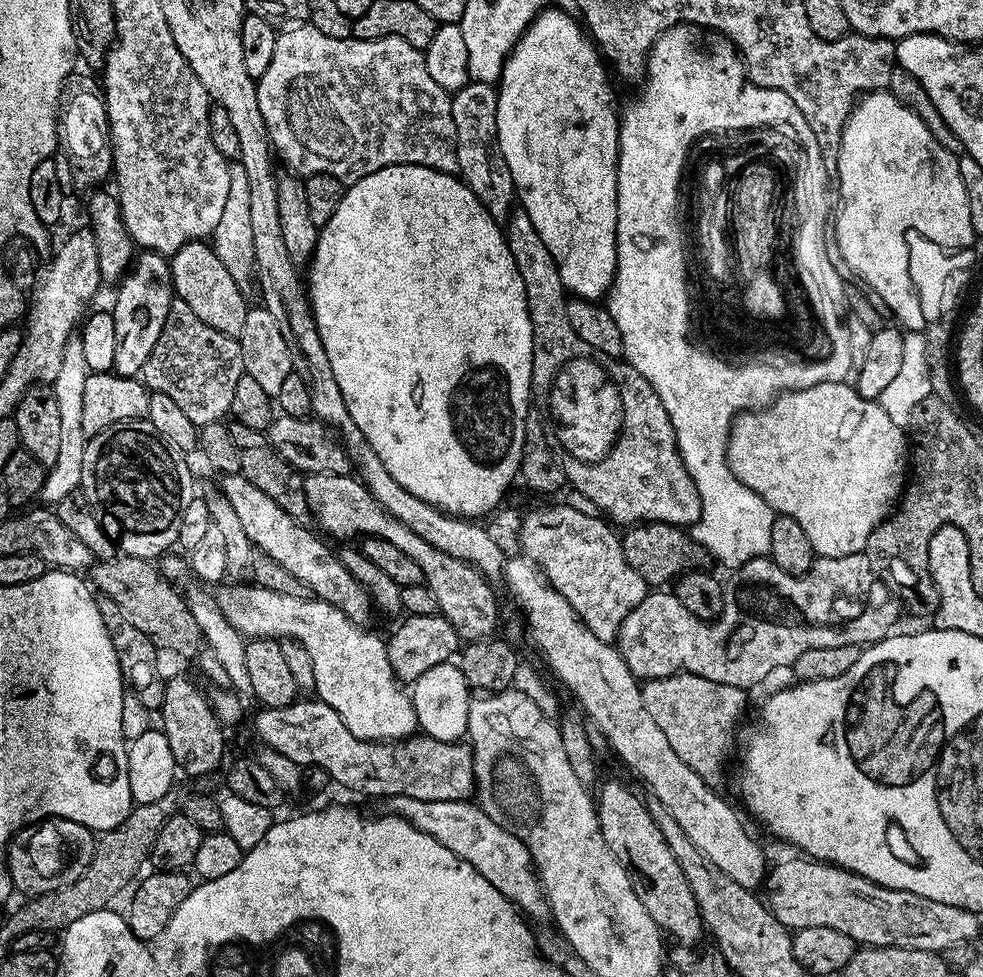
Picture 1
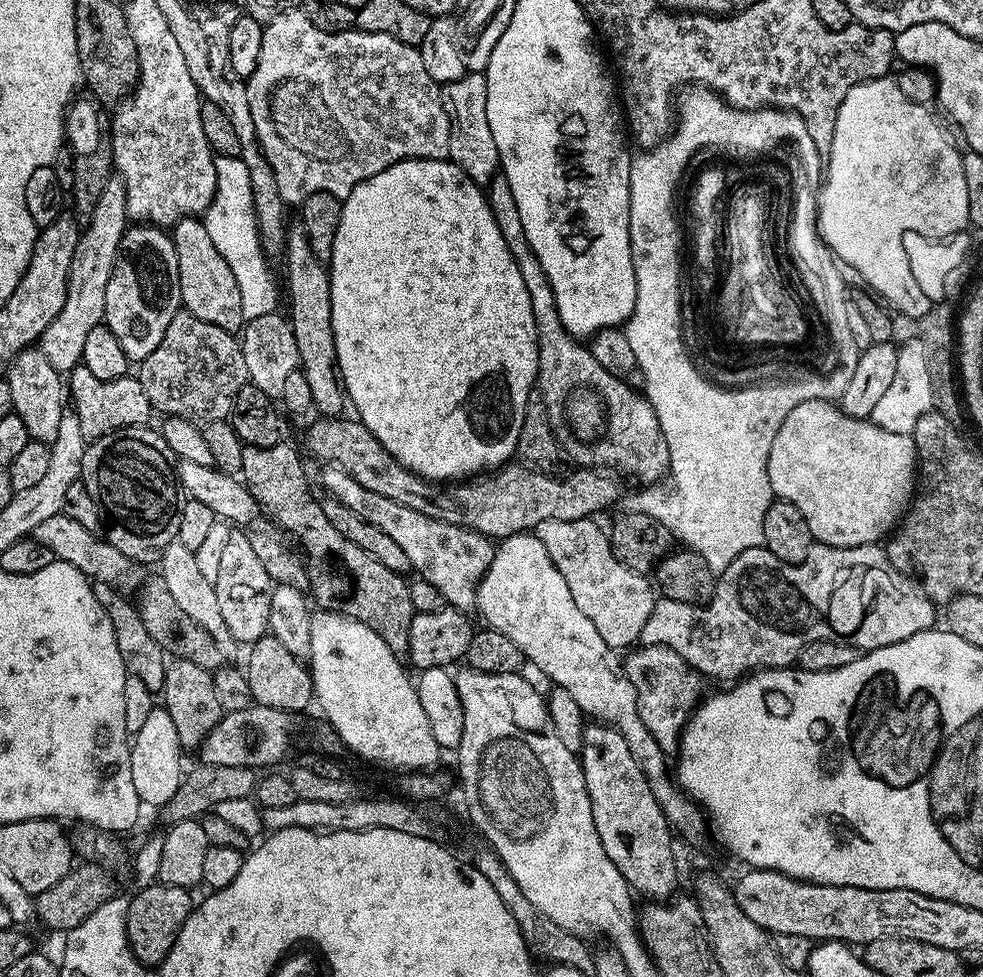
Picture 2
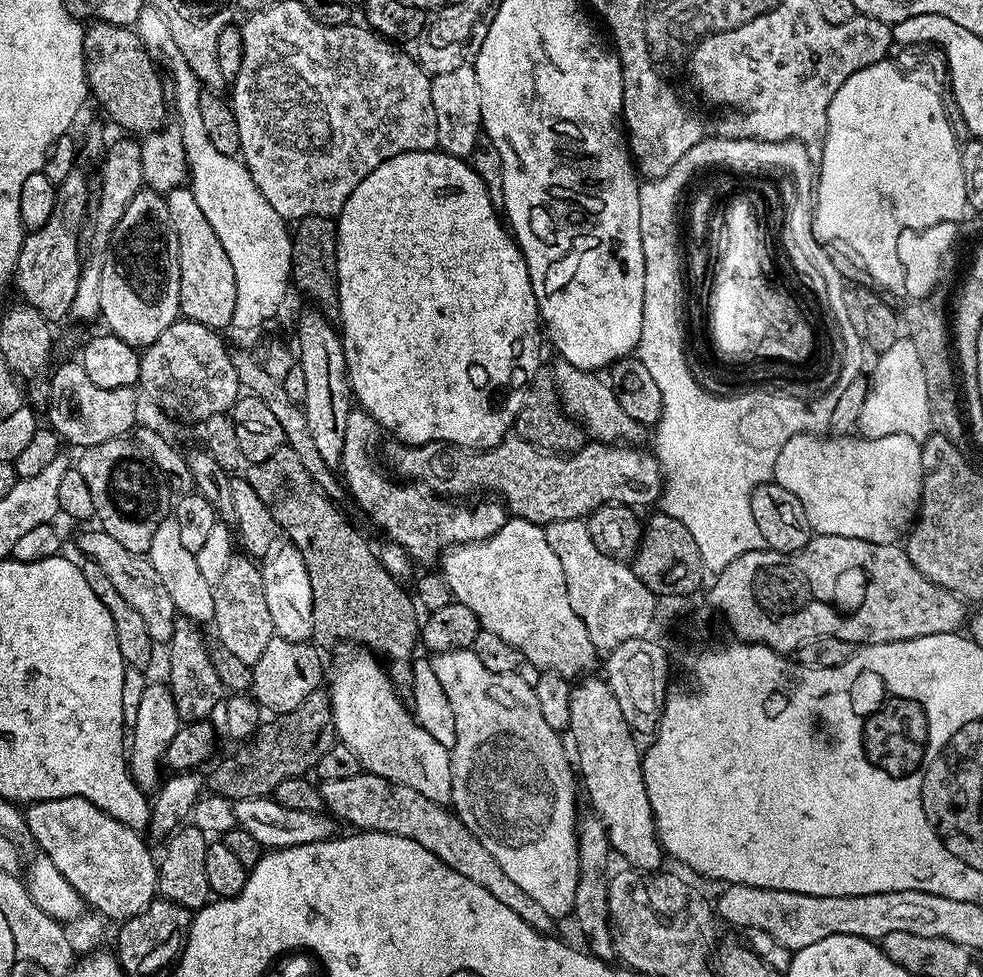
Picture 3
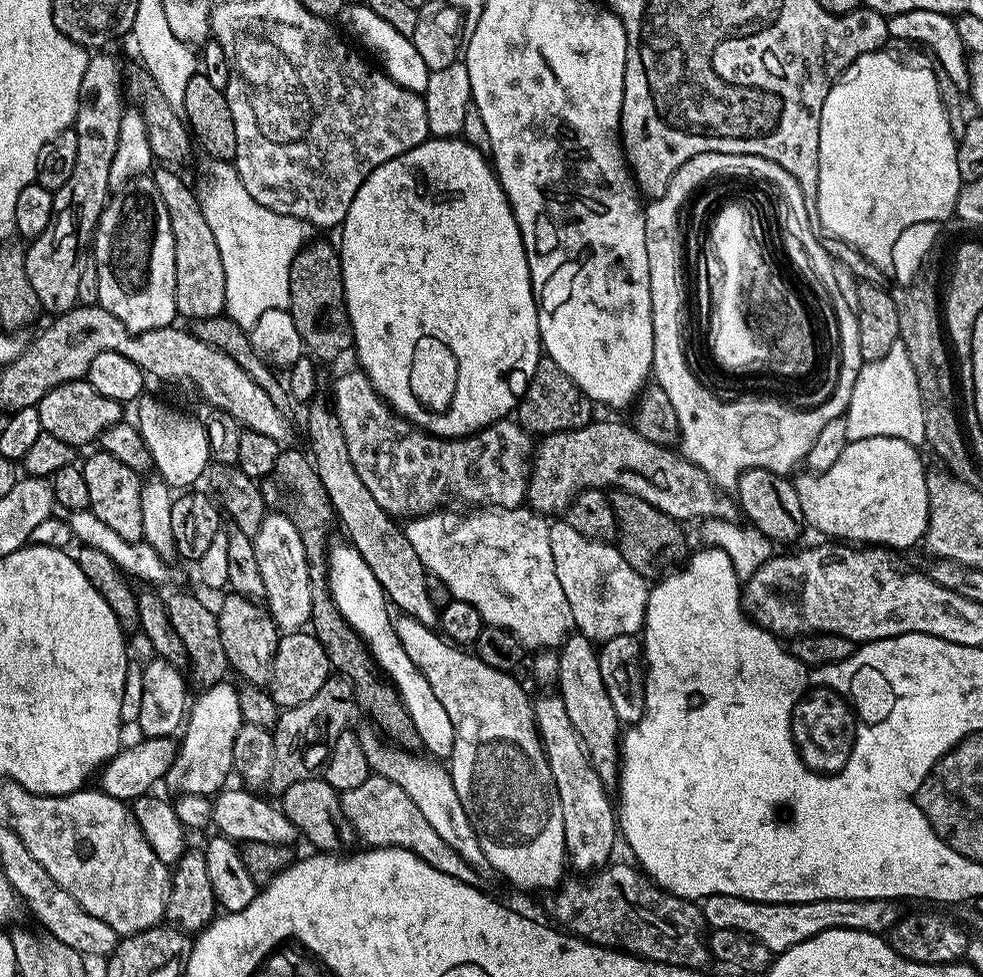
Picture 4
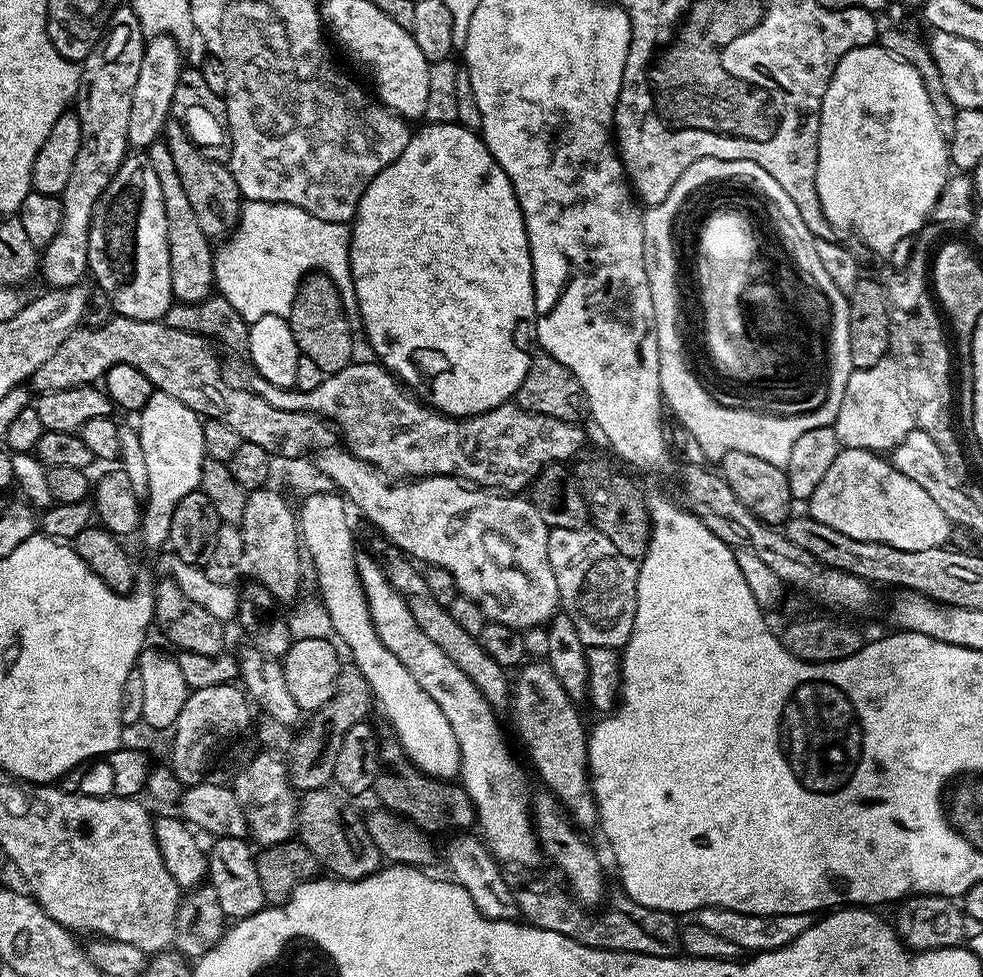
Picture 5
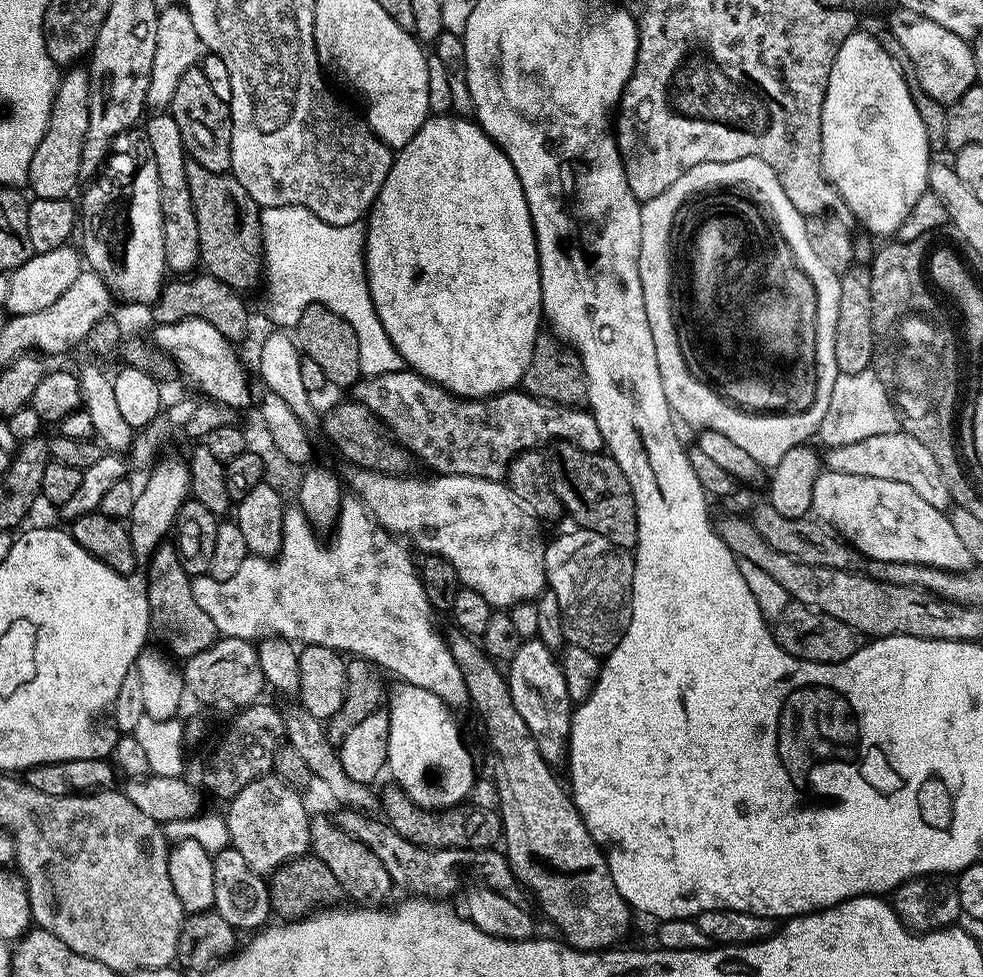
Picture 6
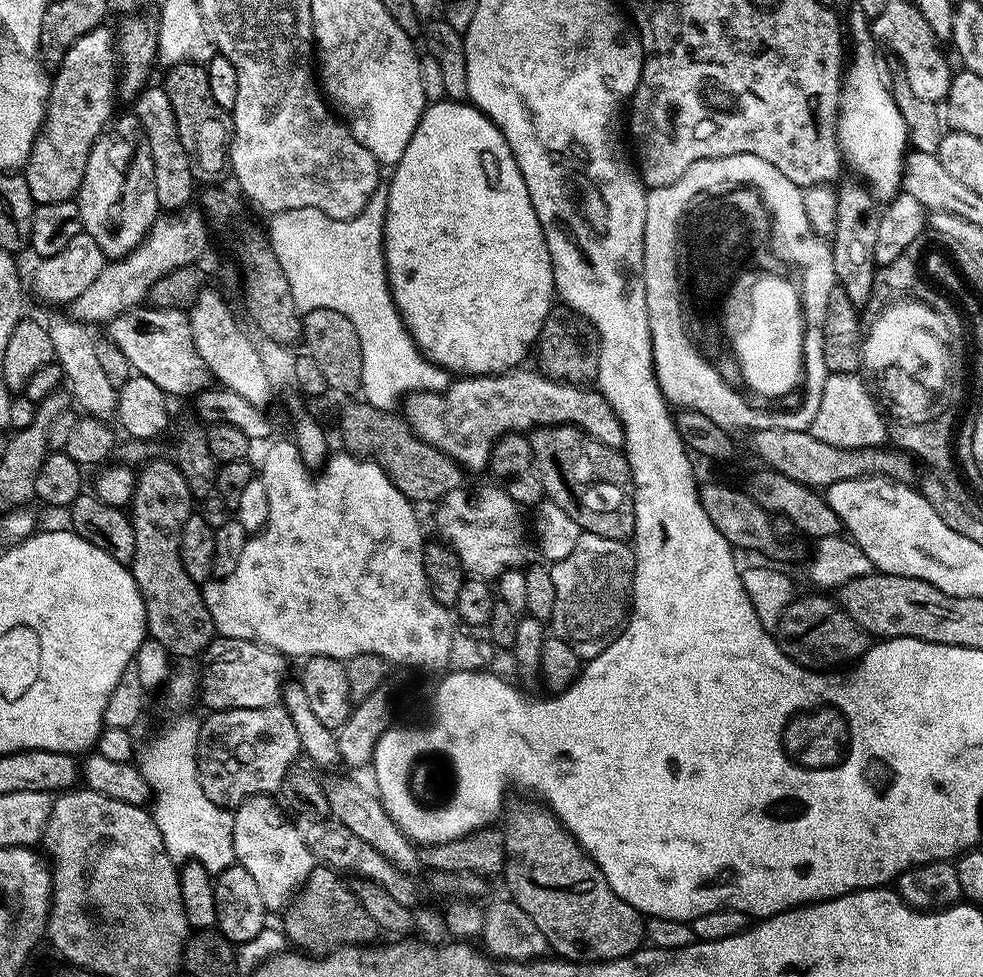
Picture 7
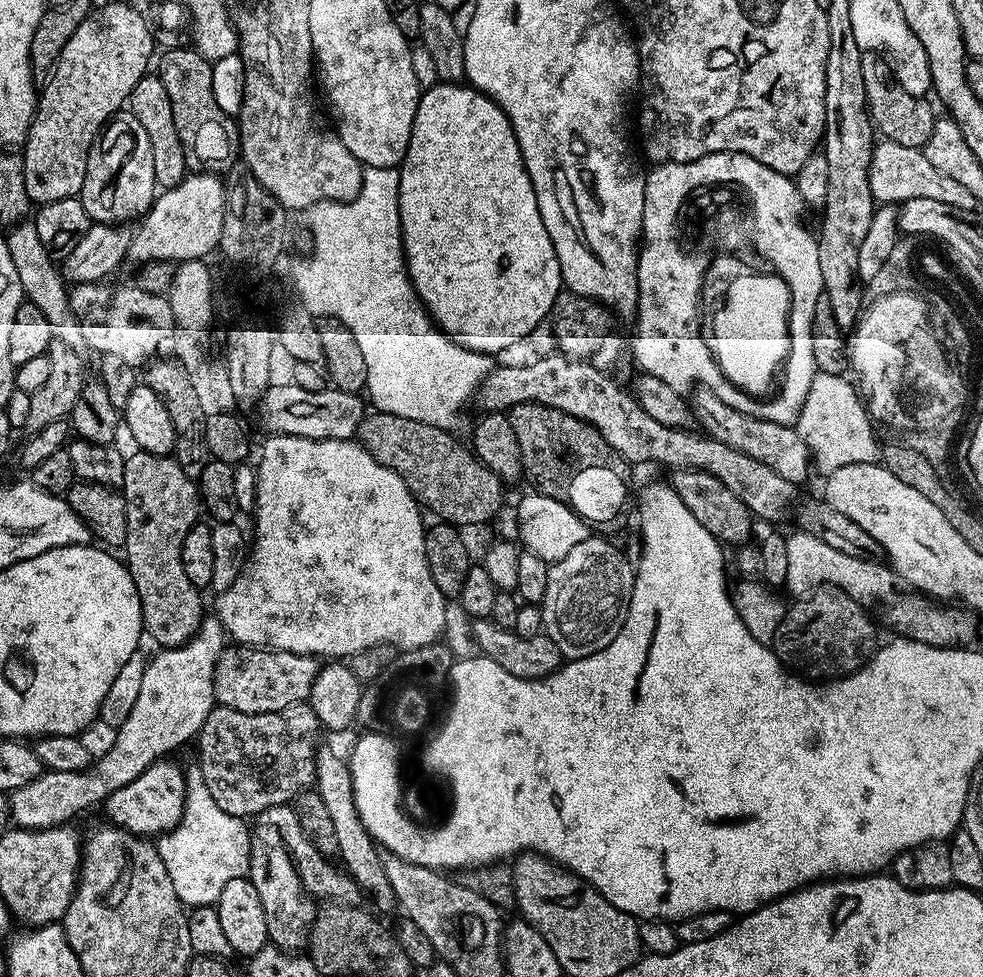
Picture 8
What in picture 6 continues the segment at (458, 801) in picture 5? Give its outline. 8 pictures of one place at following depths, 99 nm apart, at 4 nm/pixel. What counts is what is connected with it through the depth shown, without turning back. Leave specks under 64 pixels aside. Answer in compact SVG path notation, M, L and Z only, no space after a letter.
M389 786L378 796L378 804L384 812L383 819L398 834L410 842L414 842L423 848L475 848L483 850L499 845L502 840L504 827L499 815L487 816L480 808L475 808L472 802L456 805L455 808L433 810L430 808L419 808L401 788Z

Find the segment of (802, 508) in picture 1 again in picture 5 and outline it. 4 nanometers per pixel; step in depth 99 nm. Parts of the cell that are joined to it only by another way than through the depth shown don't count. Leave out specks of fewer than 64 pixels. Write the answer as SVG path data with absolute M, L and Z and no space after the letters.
M841 447L838 458L834 458L834 466L826 470L826 478L818 483L817 489L806 501L806 507L807 515L831 526L833 530L842 530L842 534L847 534L849 538L858 538L862 542L886 542L886 546L894 546L898 550L943 548L949 543L948 535L954 529L948 513L938 506L938 502L934 502L923 484L900 473L891 459L865 448Z

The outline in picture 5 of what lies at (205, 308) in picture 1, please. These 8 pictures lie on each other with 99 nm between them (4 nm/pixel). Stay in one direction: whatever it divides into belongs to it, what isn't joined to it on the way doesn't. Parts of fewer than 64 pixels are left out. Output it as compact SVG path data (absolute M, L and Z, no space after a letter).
M162 142L149 146L146 150L148 161L158 174L158 186L162 186L162 206L166 206L166 238L170 250L170 286L173 301L182 304L202 303L213 295L216 279L214 278L214 244L198 226L194 206L182 190L182 178L178 178L178 166L174 166L174 154Z

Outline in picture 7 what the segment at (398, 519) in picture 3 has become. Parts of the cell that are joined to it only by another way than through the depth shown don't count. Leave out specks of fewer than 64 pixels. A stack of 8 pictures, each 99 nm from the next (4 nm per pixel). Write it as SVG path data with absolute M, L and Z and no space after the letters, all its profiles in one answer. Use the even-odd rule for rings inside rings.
M137 306L109 320L106 331L107 339L112 340L129 360L131 371L150 378L165 395L190 398L211 385L211 372L194 346L192 328L183 309ZM539 370L497 372L495 376L456 378L440 392L414 392L402 404L408 425L434 450L442 450L465 473L485 471L497 440L507 432L527 433L551 424L573 424L598 442L617 450L624 447L624 427L610 402L592 386L562 384Z

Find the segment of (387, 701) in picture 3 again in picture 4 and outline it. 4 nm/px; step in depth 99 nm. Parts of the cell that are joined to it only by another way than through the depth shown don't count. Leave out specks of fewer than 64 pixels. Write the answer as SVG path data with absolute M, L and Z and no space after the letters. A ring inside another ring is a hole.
M376 740L363 741L365 754L368 756L371 771L378 776L390 778L390 782L398 782L406 794L410 794L414 806L422 810L426 822L438 830L438 838L450 846L463 858L471 868L484 870L488 868L486 854L482 854L482 846L478 842L478 834L474 834L474 826L470 826L470 818L466 818L466 810L462 810L462 802L458 802L458 794L454 790L451 771L444 768L439 759L429 758L427 755L415 756L412 750L403 747L389 746L387 743L379 744ZM385 744L385 745L384 745ZM392 747L392 748L387 748Z

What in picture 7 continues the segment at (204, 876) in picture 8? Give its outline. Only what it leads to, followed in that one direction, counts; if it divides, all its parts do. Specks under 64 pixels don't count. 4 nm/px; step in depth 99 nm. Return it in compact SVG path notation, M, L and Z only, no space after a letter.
M182 716L154 739L140 754L136 765L154 791L152 813L168 855L176 864L196 860L211 874L219 874L235 863L233 813L207 798L198 778L197 750L201 721Z

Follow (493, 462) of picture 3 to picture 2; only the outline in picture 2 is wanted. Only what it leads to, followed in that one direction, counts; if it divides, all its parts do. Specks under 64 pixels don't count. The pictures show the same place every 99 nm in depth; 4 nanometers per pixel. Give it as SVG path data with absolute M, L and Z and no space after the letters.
M316 418L311 421L308 448L316 460L336 464L346 470L358 486L366 486L366 490L374 490L374 494L382 494L382 498L402 502L402 506L410 506L410 510L418 510L418 514L426 514L426 518L450 522L489 538L535 530L547 520L587 520L595 517L595 512L615 505L622 496L621 477L615 471L600 466L580 466L567 474L548 476L523 462L509 462L502 468L459 482L427 480L402 466L402 462L398 462L398 458L394 458L359 419L344 419Z

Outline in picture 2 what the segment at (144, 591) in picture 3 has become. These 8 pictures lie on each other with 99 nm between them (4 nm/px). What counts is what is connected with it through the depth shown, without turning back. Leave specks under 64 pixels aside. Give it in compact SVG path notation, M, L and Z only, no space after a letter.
M63 514L46 518L40 525L34 526L31 539L42 542L42 546L47 546L57 560L74 566L81 574L87 576L89 581L106 582L106 586L114 586L114 590L119 592L132 594L135 588L137 591L141 587L145 579L146 574L140 569L143 567L137 561L122 554L122 550L114 550L114 546L110 546L110 542L103 535L91 532L81 523L74 522Z

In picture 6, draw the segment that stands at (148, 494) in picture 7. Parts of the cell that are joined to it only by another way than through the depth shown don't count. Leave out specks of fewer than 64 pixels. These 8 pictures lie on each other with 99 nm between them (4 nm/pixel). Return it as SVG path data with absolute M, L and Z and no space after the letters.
M163 542L157 546L151 558L147 560L146 573L148 618L155 639L157 636L161 641L156 640L173 657L180 656L179 658L202 654L202 650L212 647L212 643L218 639L214 621L203 612L202 606L198 606L192 589L192 577L186 574L186 570L182 566L175 543Z

